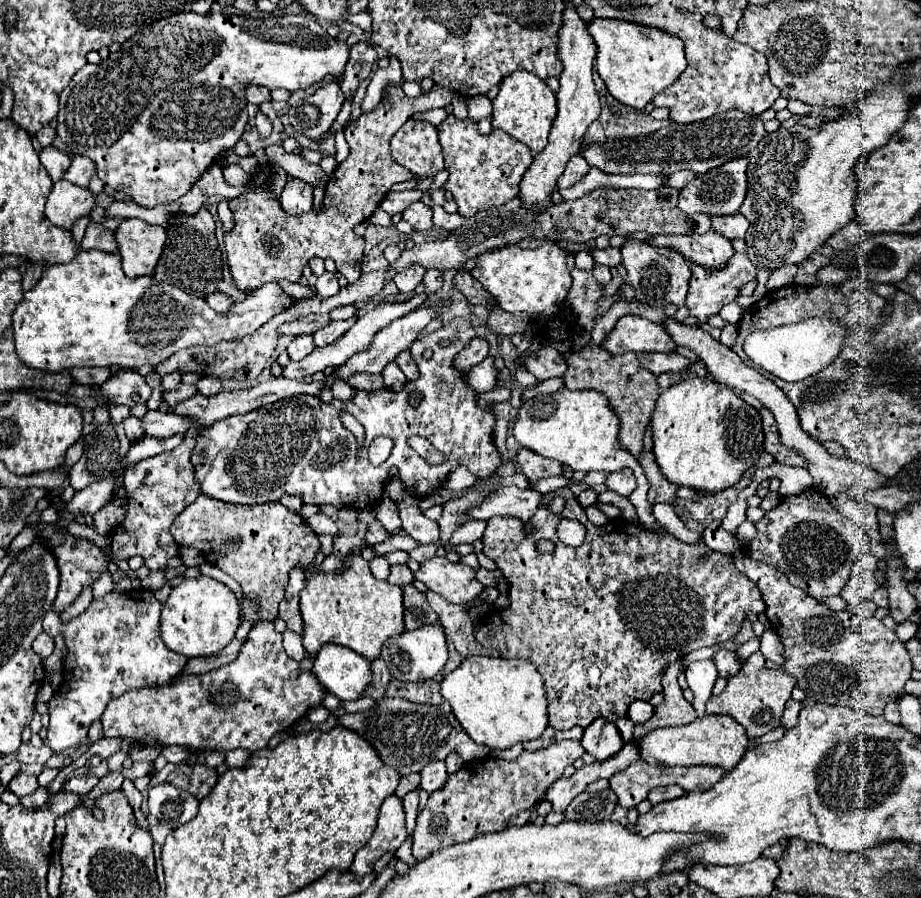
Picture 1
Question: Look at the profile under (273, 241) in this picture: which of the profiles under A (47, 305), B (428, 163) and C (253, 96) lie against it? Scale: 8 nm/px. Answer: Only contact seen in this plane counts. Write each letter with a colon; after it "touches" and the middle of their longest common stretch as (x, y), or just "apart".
A: touches (262, 285)
B: touches (390, 153)
C: apart

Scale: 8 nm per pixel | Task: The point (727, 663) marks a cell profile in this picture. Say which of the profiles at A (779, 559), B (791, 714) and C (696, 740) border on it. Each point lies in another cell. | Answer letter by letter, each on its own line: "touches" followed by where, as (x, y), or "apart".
A: apart
B: apart
C: apart

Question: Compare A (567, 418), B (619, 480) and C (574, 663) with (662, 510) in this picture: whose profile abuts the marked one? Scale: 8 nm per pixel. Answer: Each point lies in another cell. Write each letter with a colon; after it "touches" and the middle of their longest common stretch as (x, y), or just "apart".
A: touches (656, 520)
B: apart
C: touches (682, 540)

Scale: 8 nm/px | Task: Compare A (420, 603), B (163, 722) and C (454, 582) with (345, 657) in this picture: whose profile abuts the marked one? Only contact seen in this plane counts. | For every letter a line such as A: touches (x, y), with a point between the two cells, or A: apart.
A: apart
B: touches (318, 680)
C: apart

